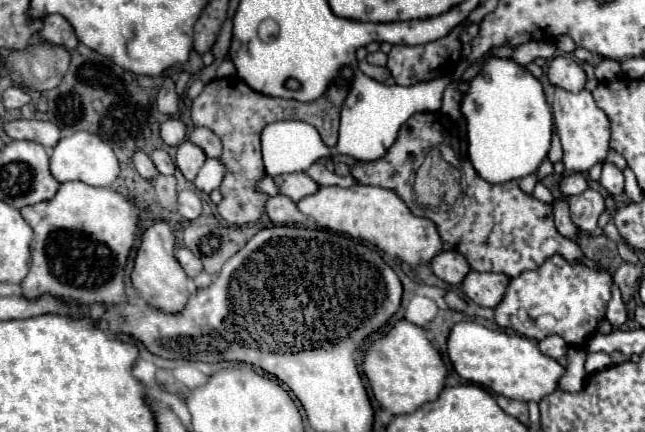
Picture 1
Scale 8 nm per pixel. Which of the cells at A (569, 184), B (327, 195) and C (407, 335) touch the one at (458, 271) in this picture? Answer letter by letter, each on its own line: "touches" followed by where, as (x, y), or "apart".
A: apart
B: touches (435, 255)
C: apart

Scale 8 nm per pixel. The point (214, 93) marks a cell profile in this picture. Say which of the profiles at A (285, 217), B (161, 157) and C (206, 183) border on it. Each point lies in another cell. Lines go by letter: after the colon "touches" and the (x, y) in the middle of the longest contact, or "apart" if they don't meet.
A: touches (265, 203)
B: apart
C: touches (225, 173)

